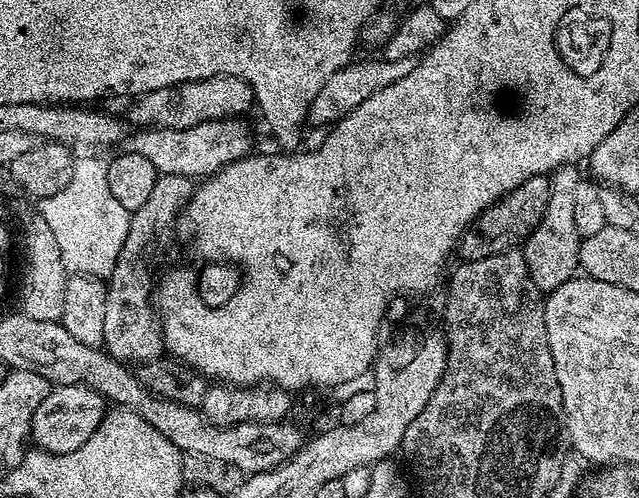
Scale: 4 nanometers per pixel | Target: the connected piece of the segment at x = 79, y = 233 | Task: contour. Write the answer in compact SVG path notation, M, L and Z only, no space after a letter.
M94 153L83 155L86 155L83 159L81 156L74 160L72 181L68 181L60 193L41 200L37 214L48 221L48 229L52 229L56 245L60 245L60 261L64 261L70 275L87 275L106 281L112 269L116 269L120 249L124 249L132 212L124 209L124 205L112 197L112 189L108 189L107 160L97 159Z

